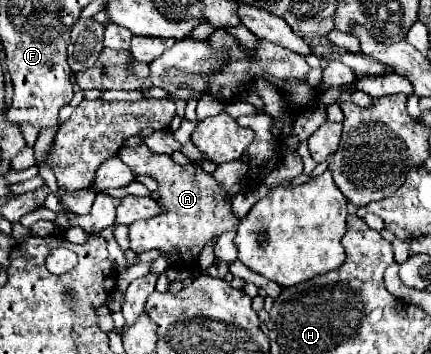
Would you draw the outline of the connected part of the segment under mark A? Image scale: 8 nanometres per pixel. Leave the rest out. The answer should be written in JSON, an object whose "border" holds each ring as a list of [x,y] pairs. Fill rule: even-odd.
{"border":[[[145,144],[121,148],[119,158],[133,172],[151,176],[159,182],[159,204],[165,208],[163,214],[151,220],[137,220],[129,226],[131,250],[147,252],[157,248],[163,254],[171,254],[173,264],[185,264],[195,260],[209,240],[221,236],[225,230],[231,230],[237,224],[237,218],[231,212],[231,202],[225,198],[225,190],[199,164],[179,166],[171,160],[171,156],[155,154]]]}

